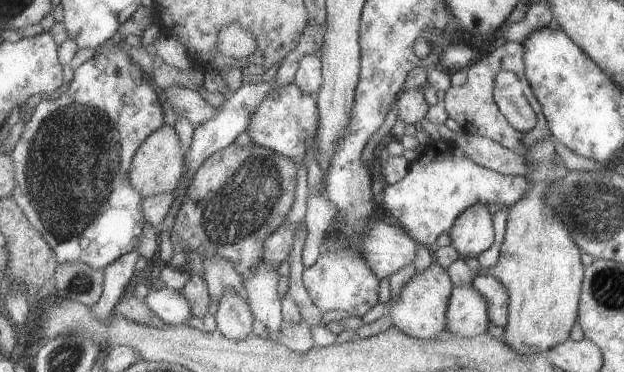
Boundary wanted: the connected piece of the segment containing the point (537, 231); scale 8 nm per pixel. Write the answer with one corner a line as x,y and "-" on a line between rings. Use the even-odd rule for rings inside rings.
554,140
532,144
523,158
528,166
528,190
508,207
505,234
499,245
498,262
482,274
496,278
508,294
506,324
500,342
520,356
540,354
568,340
576,322
583,279
580,250
572,242
566,226
546,202
546,190
558,180
554,164

